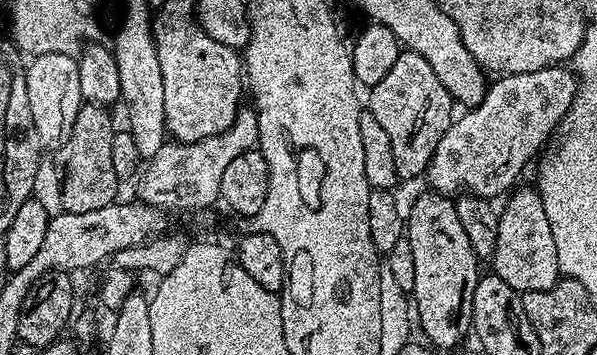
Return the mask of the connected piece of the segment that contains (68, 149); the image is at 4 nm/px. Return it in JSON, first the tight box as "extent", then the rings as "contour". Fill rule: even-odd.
{"extent":[55,103,118,213],"contour":[[[84,103],[78,111],[77,118],[73,123],[73,130],[64,146],[55,150],[56,165],[60,168],[60,201],[65,210],[70,213],[81,213],[82,211],[98,211],[98,207],[106,207],[117,200],[116,184],[118,178],[114,171],[114,159],[110,156],[112,146],[112,117],[103,105]]]}

